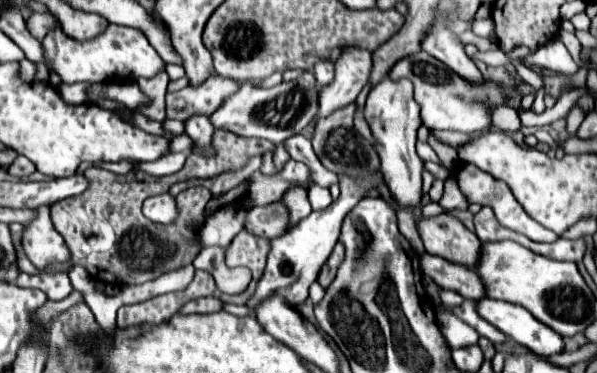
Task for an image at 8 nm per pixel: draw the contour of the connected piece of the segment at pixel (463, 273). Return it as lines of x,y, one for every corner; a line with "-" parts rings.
428,253
420,255
420,267
424,275
428,275
436,285
444,289
452,289
460,293
464,299
478,301
486,297
484,285
480,283
474,269
466,269
458,263
452,263
452,261
446,261
442,257
434,257

